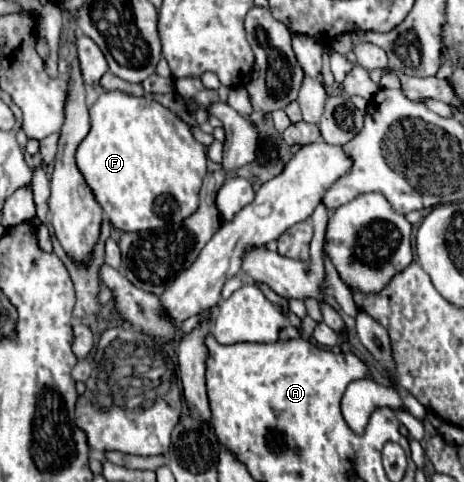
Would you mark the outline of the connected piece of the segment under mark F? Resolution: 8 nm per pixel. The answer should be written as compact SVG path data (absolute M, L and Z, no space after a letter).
M105 91L89 109L91 131L77 147L77 167L93 191L97 203L119 231L159 229L167 223L181 223L199 207L199 189L207 173L205 147L197 143L187 127L173 111L147 97L133 97L121 91Z

